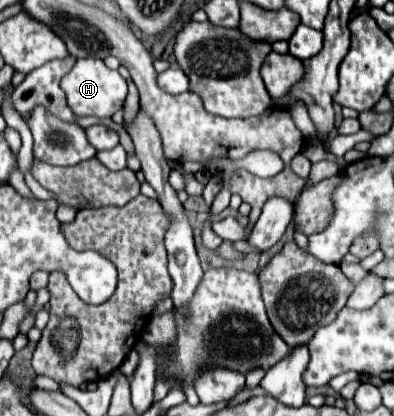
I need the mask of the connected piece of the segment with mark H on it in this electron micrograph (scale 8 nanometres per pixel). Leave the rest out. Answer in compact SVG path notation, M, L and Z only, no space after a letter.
M77 59L75 67L61 79L61 87L67 95L67 105L77 117L101 117L109 119L117 113L127 97L127 81L119 75L119 71L109 69L101 59Z

